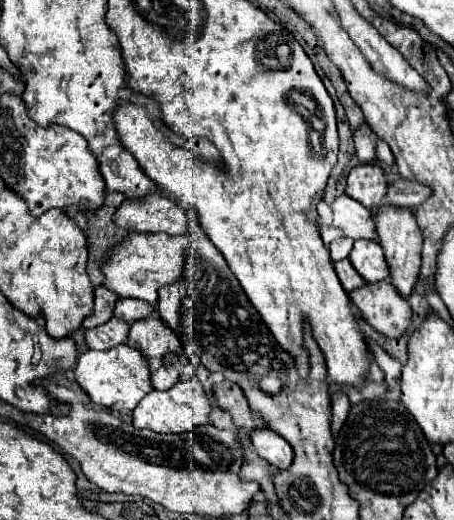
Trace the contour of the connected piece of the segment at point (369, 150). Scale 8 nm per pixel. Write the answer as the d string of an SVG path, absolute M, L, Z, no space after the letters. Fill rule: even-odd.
M362 124L356 132L354 132L354 144L356 144L356 156L362 164L368 164L376 160L376 144L378 144L378 136L370 130L368 124Z

